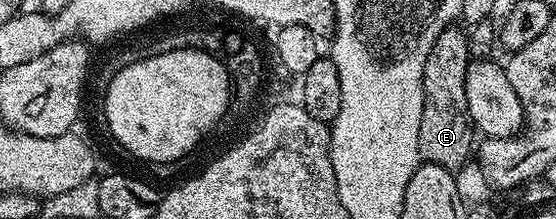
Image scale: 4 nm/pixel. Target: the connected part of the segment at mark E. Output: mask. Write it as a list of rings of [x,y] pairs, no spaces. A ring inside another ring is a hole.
[[[449,26],[442,30],[442,34],[438,34],[438,38],[434,42],[434,46],[430,50],[430,54],[426,58],[426,66],[422,70],[422,90],[424,91],[424,109],[422,110],[422,126],[420,127],[420,155],[429,164],[437,164],[442,166],[446,171],[453,174],[459,173],[459,168],[468,160],[468,155],[473,155],[474,144],[472,148],[472,136],[474,137],[474,129],[472,121],[468,118],[468,103],[466,102],[466,70],[470,63],[468,54],[468,32],[465,29],[456,28],[457,26]]]

